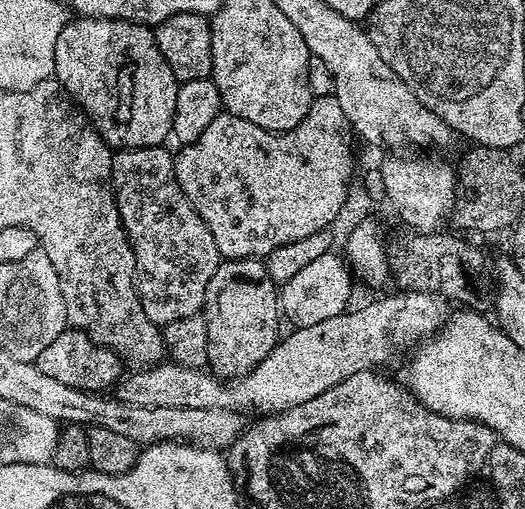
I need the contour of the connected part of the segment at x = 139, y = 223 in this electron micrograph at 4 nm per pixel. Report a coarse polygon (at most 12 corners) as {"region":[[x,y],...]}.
{"region":[[122,149],[112,190],[146,319],[203,310],[222,260],[173,150]]}

